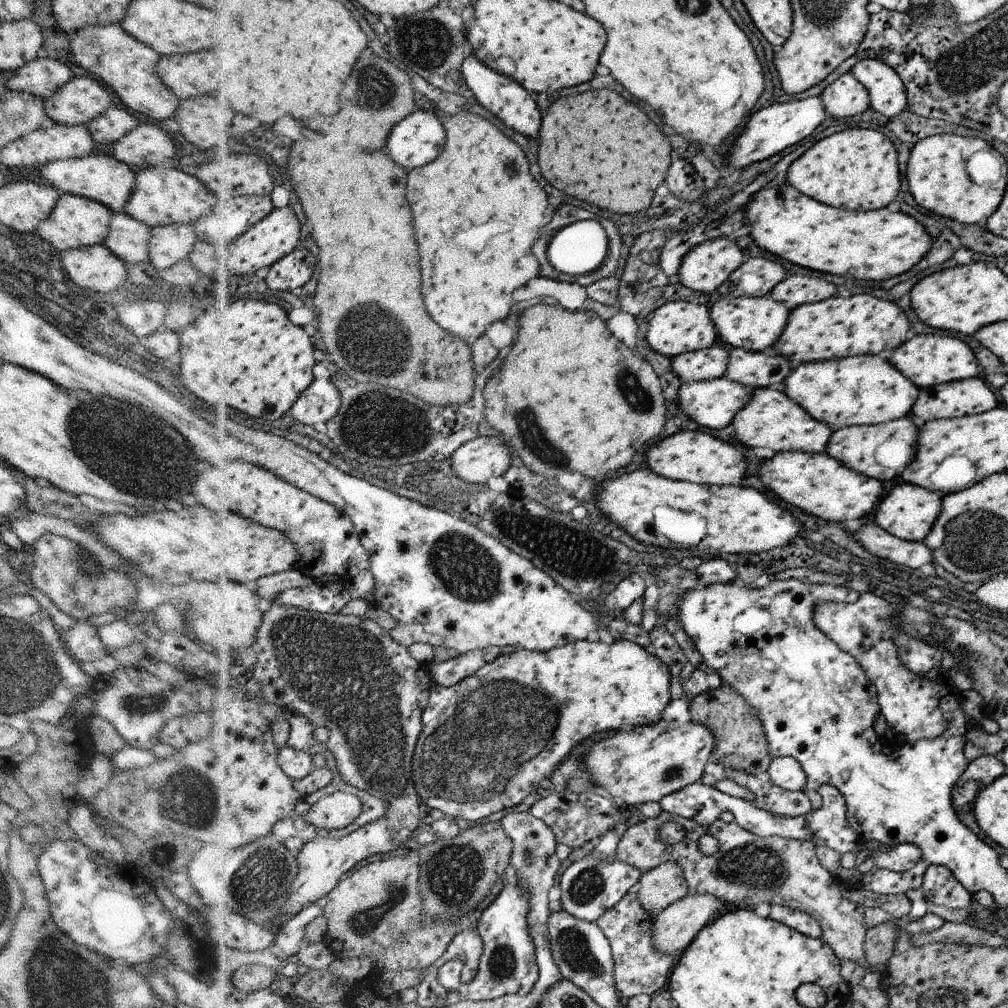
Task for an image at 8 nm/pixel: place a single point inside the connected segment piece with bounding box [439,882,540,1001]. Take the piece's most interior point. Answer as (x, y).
(508, 965)

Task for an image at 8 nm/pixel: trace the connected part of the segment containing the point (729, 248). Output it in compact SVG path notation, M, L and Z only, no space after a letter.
M728 238L708 239L683 256L675 279L696 292L712 292L746 261L745 253Z

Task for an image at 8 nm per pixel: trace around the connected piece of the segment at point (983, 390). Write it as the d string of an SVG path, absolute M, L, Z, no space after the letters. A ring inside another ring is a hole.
M981 376L954 381L953 383L940 383L936 387L926 387L920 390L920 395L912 406L911 416L918 422L934 419L951 419L966 415L977 415L998 406L996 396L992 394L990 386Z

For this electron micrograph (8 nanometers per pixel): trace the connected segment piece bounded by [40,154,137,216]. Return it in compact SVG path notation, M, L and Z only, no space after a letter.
M93 155L61 160L44 165L41 174L54 188L68 194L83 196L108 207L113 216L122 213L136 186L136 169L112 156Z

